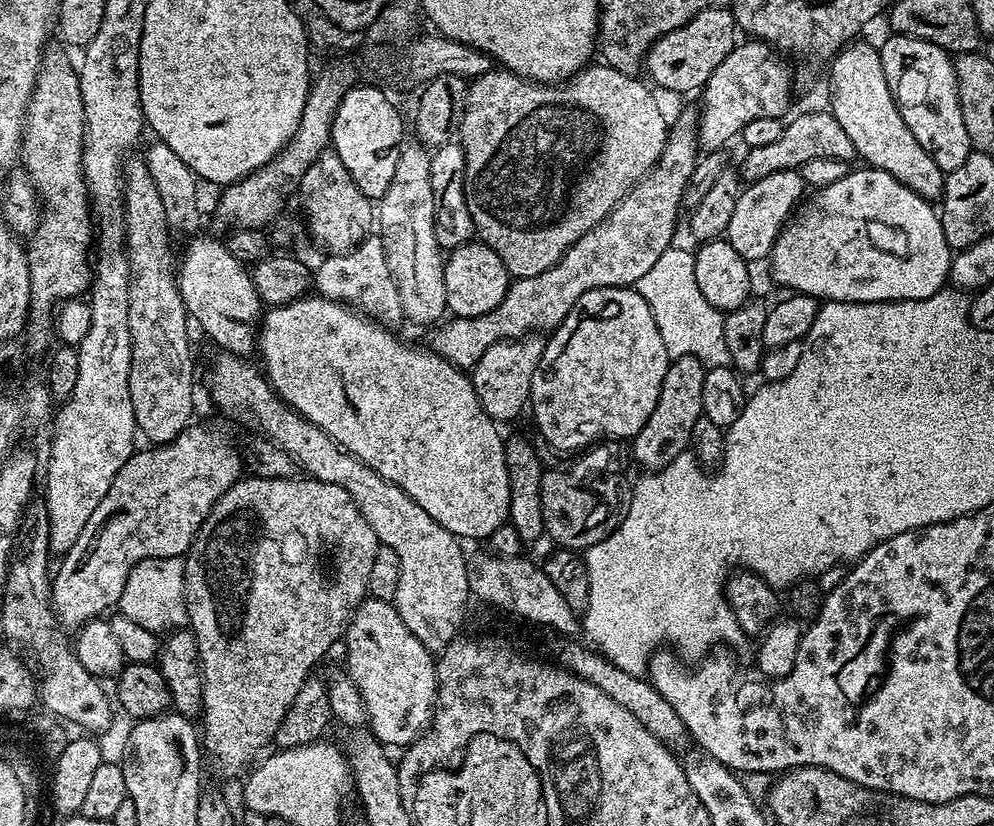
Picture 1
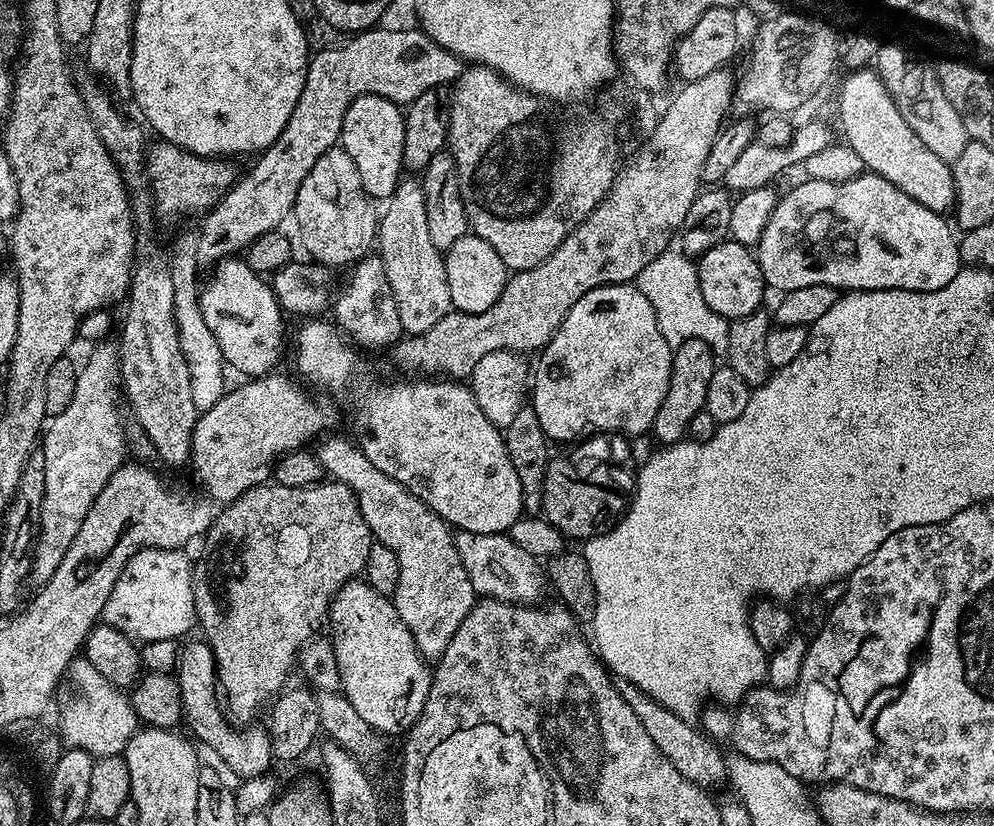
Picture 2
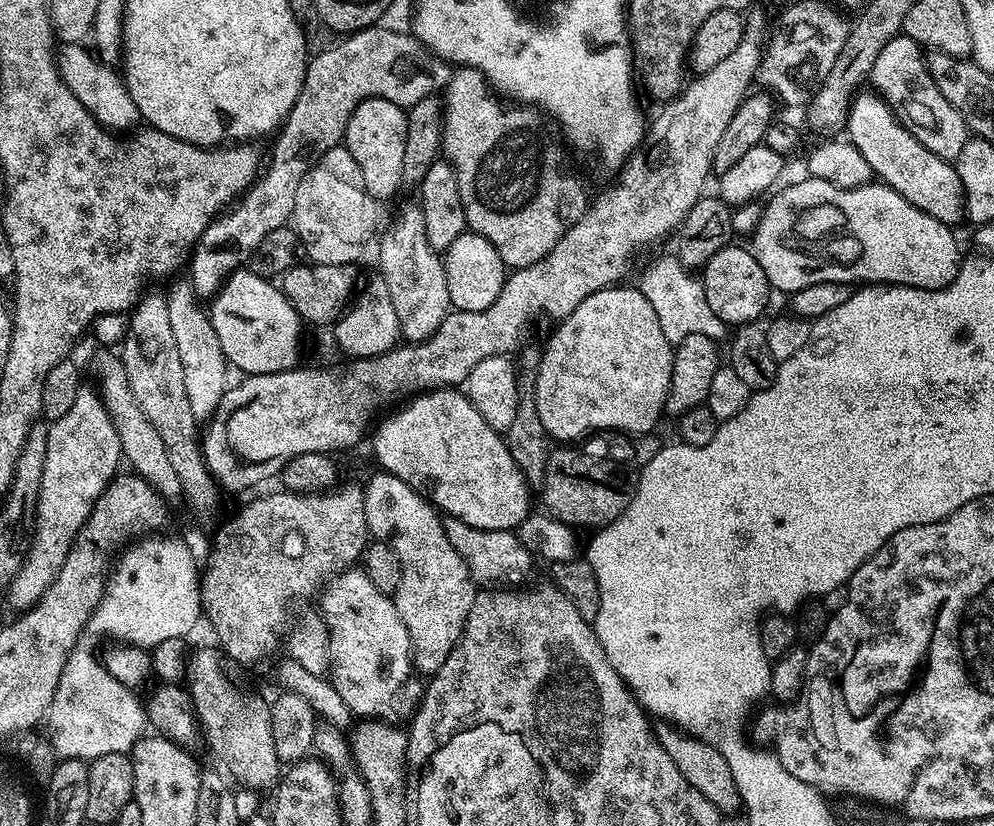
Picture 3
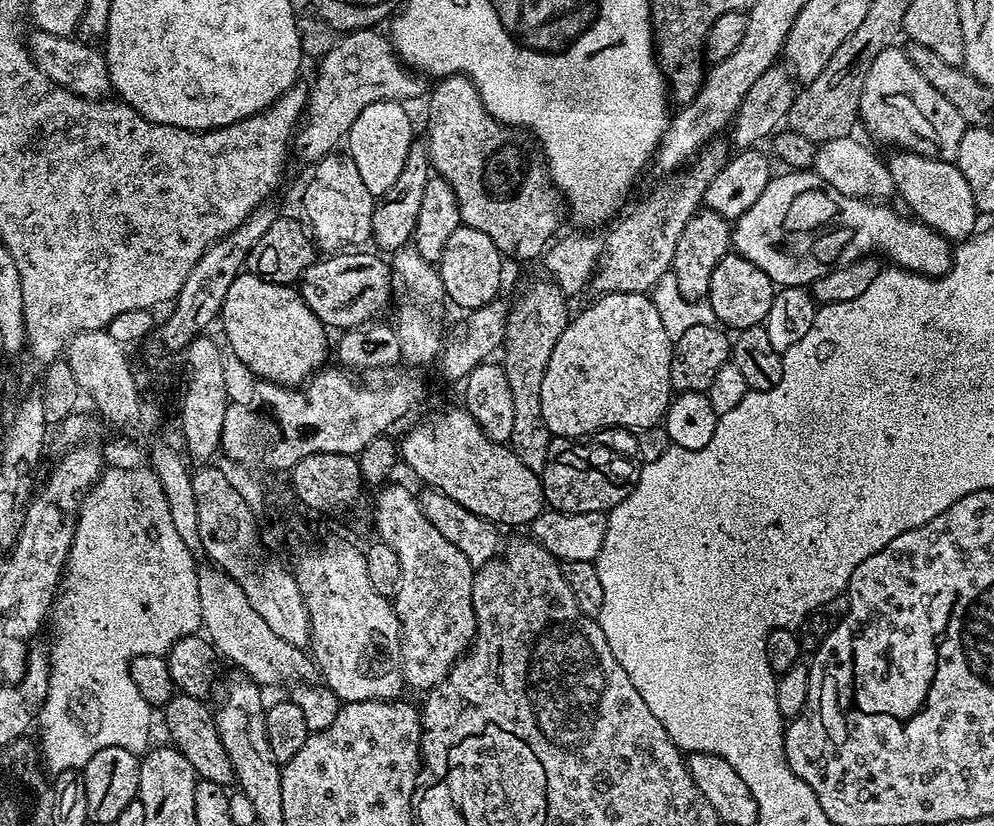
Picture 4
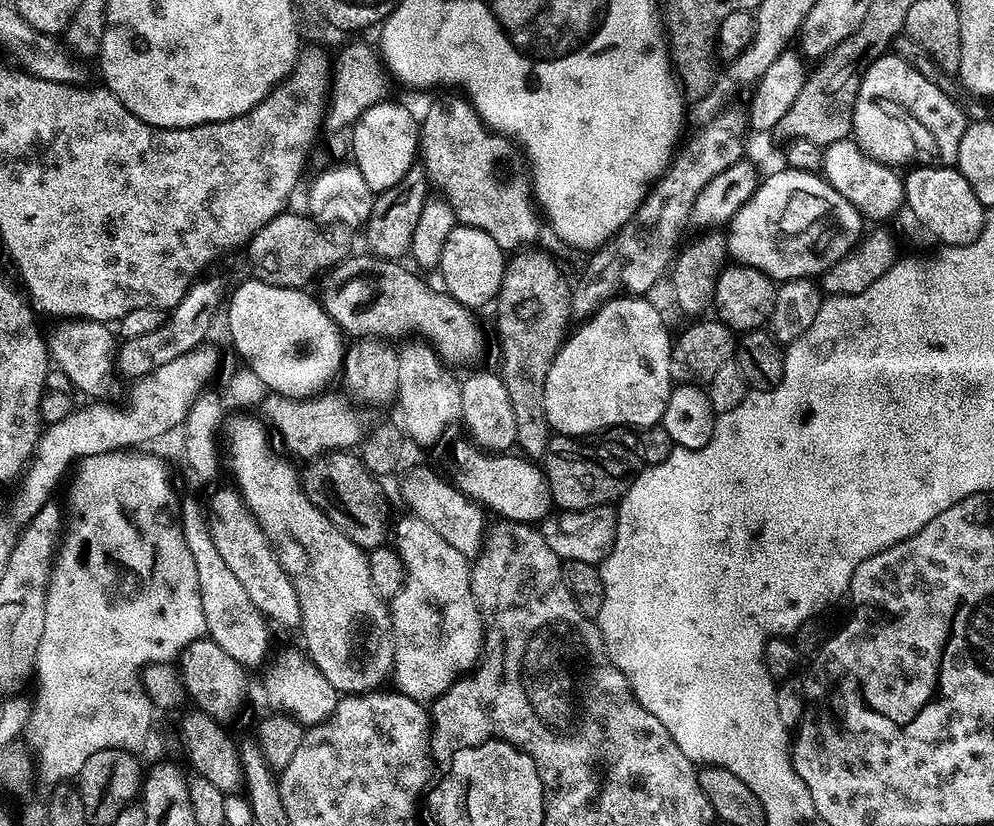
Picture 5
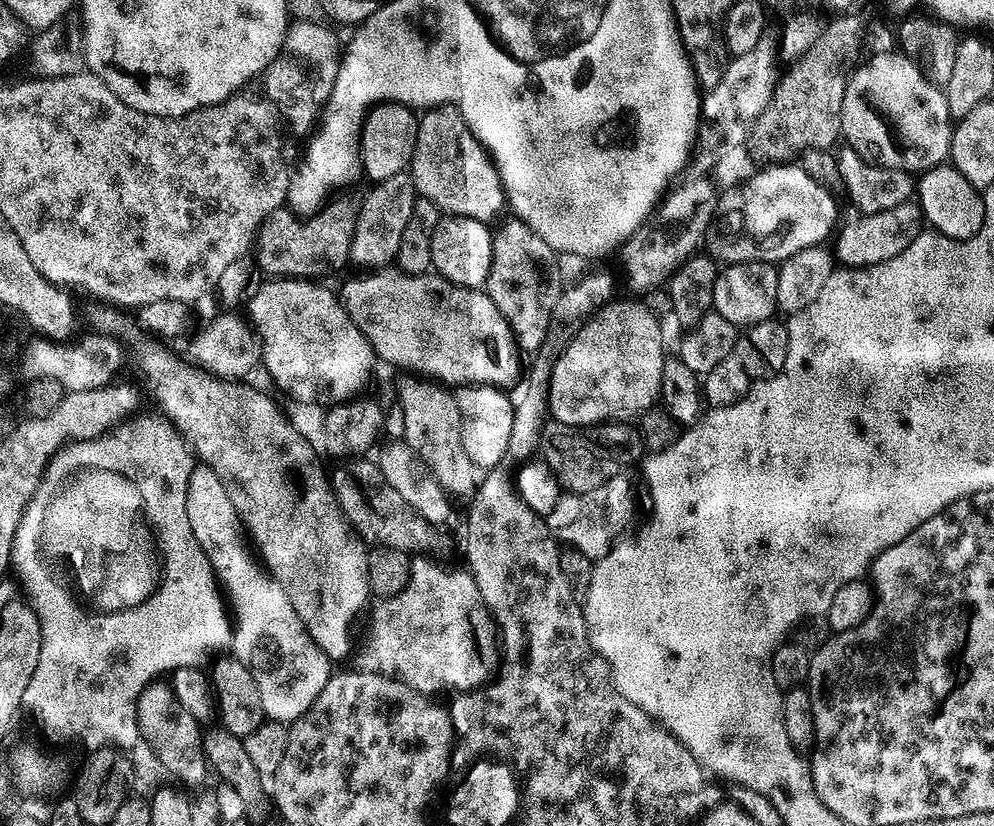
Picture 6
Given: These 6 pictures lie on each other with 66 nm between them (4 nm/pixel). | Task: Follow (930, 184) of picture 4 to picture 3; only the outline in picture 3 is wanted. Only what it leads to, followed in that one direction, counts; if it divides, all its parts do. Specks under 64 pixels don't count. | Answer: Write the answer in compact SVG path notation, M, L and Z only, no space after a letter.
M857 95L852 101L846 136L860 151L862 158L870 162L873 173L888 187L902 194L906 202L930 214L930 218L938 218L938 222L949 226L956 226L960 219L963 221L966 216L964 187L955 167L949 161L938 158L938 154L926 150L918 138L911 136L879 95L864 95Z

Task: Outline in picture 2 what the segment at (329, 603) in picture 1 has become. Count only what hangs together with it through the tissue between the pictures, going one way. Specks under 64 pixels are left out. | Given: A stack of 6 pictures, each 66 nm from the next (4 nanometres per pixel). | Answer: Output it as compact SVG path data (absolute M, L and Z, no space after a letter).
M265 482L256 488L246 490L235 502L227 505L213 519L202 540L204 553L201 554L200 561L197 559L194 564L192 589L194 590L194 602L196 603L196 618L199 627L204 627L205 633L203 632L203 635L212 648L212 653L216 659L216 679L223 695L226 697L226 708L229 715L234 720L235 718L238 719L235 721L251 721L248 719L264 703L267 705L289 683L288 675L291 674L292 668L294 672L297 667L300 649L305 647L317 635L316 627L323 620L325 623L332 607L332 599L339 594L345 585L357 579L363 573L366 566L366 554L370 554L370 546L373 542L374 537L362 518L362 510L358 506L356 495L344 484L335 482L311 484L308 488L291 488L275 482Z

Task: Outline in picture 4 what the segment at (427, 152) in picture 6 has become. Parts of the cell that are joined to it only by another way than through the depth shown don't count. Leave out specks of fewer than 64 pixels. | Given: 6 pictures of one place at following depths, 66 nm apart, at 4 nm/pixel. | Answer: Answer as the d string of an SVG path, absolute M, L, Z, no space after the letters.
M445 76L437 84L440 85L433 90L432 97L431 92L427 97L428 162L431 171L450 184L450 190L458 200L461 225L482 230L482 234L486 234L486 238L490 238L490 242L494 242L496 249L505 257L532 260L537 255L537 259L557 235L556 208L552 205L551 194L548 193L550 180L541 157L534 148L532 153L531 146L523 140L525 137L517 129L501 124L489 114L476 87L467 76Z

